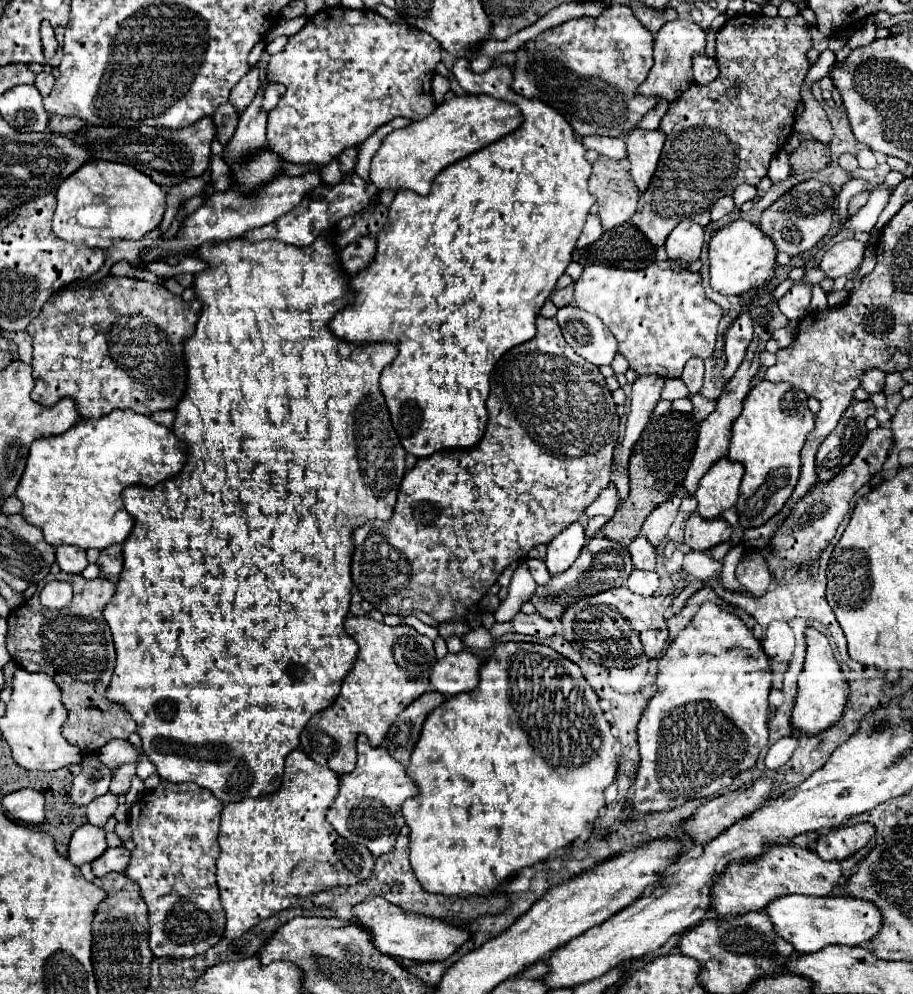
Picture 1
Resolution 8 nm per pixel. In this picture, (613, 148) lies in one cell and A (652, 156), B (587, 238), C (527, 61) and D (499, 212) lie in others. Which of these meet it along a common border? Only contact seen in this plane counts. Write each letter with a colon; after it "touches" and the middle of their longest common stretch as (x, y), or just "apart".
A: touches (625, 148)
B: apart
C: touches (601, 135)
D: touches (582, 143)

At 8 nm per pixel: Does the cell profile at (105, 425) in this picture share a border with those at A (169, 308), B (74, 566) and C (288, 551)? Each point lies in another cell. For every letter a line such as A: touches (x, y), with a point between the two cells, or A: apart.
A: touches (115, 409)
B: touches (72, 545)
C: touches (153, 485)

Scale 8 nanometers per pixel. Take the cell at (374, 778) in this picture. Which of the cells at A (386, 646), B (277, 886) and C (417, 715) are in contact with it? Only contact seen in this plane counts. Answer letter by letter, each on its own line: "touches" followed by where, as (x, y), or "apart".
A: touches (356, 752)
B: touches (337, 831)
C: touches (392, 756)

